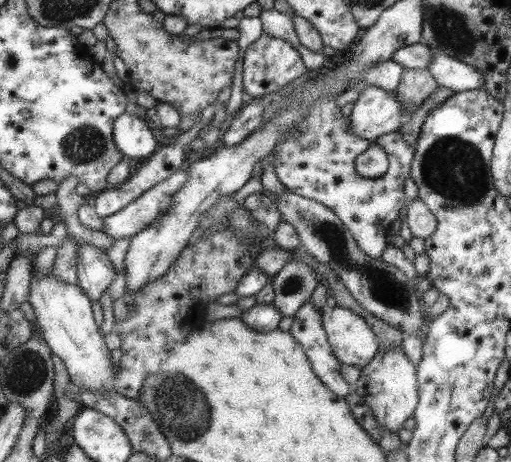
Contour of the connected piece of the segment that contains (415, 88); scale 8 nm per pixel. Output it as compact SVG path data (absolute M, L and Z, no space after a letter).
M404 68L401 84L395 93L398 103L402 104L406 115L410 117L438 87L427 68Z

